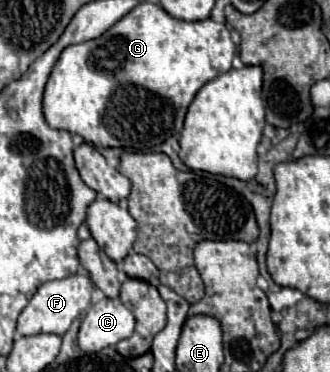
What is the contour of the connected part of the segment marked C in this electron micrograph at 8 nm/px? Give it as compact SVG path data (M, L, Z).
M118 298L92 304L80 324L78 346L86 354L114 346L134 332L134 316Z

